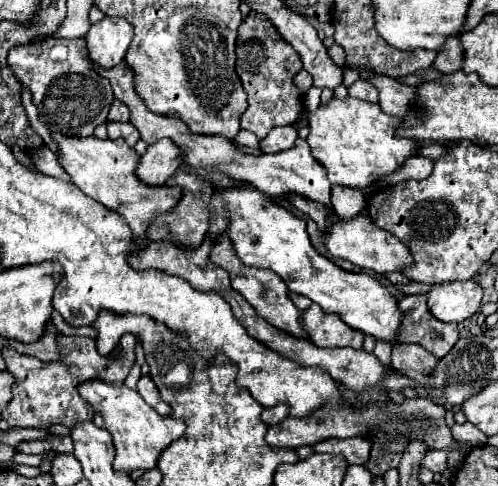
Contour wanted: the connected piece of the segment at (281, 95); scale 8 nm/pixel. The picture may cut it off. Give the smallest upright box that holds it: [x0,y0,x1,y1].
[236,16,304,140]

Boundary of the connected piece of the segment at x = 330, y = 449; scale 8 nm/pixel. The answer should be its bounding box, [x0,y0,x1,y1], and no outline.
[312,438,372,464]

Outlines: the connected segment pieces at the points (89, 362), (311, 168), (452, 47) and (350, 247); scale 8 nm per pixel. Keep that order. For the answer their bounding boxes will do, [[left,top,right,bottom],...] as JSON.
[[2,334,136,428],[92,62,332,206],[434,38,464,74],[324,214,414,274]]

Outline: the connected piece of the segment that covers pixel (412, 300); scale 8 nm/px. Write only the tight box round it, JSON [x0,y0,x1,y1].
[398,296,458,358]

